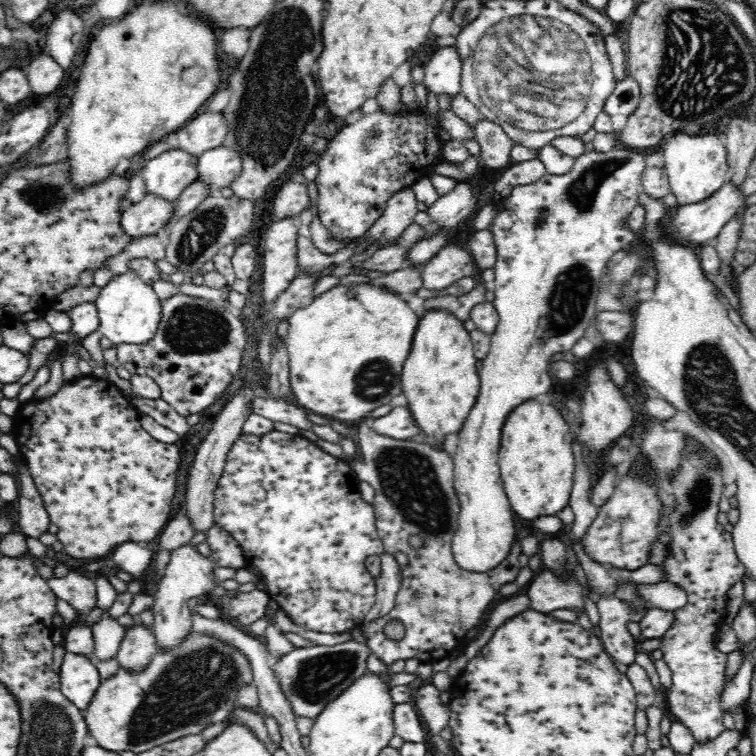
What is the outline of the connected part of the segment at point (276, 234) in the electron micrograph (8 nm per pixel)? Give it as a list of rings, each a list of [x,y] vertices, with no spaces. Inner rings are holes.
[[[292,217],[272,219],[263,234],[264,272],[261,295],[270,304],[287,289],[298,271],[300,227]]]

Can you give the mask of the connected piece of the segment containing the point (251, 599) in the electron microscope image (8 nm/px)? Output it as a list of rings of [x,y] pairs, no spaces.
[[[258,590],[249,594],[241,593],[234,599],[219,603],[220,614],[224,614],[224,618],[228,618],[228,620],[232,616],[236,622],[250,626],[258,618],[265,615],[264,612],[266,612],[269,598],[268,594],[266,595]]]

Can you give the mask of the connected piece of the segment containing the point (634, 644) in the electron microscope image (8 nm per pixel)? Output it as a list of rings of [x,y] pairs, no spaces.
[[[599,598],[596,601],[600,613],[600,640],[606,653],[618,664],[632,666],[636,664],[639,644],[628,629],[628,622],[640,622],[644,616],[632,612],[630,606],[620,598]]]

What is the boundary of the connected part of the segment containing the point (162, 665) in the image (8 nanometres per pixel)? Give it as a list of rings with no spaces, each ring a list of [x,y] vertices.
[[[190,634],[186,642],[168,651],[157,653],[152,665],[140,674],[130,674],[127,670],[120,669],[115,677],[100,682],[92,702],[84,710],[89,734],[94,736],[100,748],[119,755],[122,752],[138,755],[183,736],[199,734],[209,724],[232,719],[239,690],[243,684],[253,682],[248,659],[240,651],[207,634]]]

